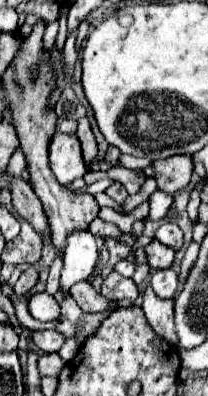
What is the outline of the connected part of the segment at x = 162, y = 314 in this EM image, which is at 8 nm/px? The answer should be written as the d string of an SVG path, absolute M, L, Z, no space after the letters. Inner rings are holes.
M152 286L146 288L144 298L142 298L142 310L144 310L146 320L152 326L152 330L160 338L176 344L176 330L174 330L174 320L172 320L172 304L174 304L172 300L160 300L152 292Z

